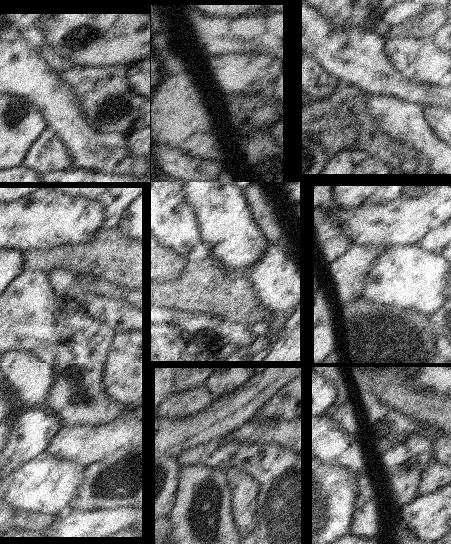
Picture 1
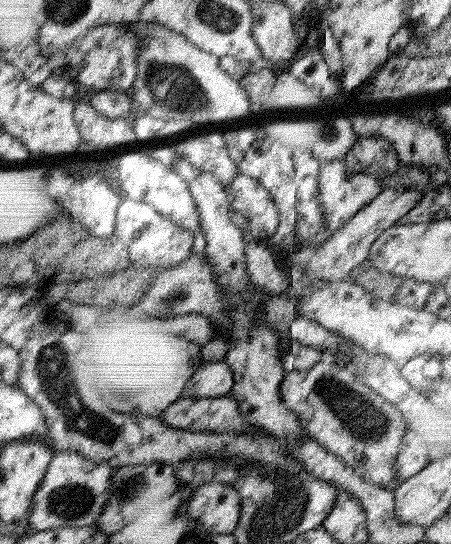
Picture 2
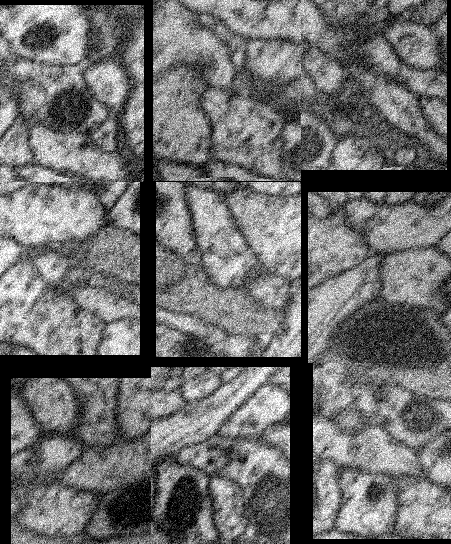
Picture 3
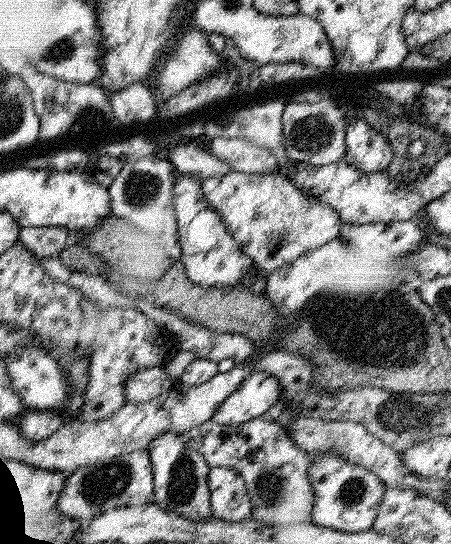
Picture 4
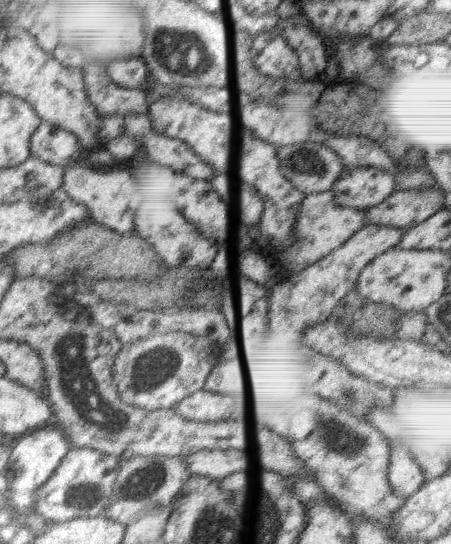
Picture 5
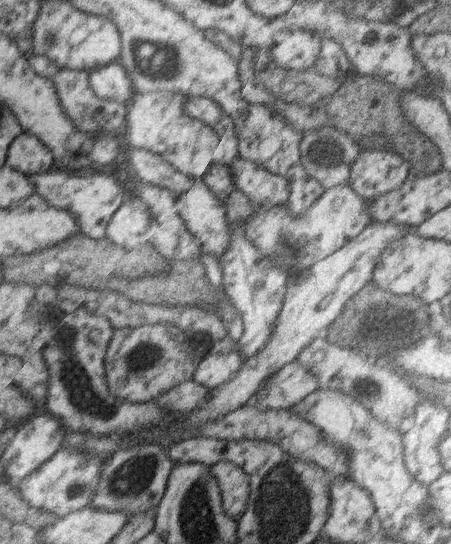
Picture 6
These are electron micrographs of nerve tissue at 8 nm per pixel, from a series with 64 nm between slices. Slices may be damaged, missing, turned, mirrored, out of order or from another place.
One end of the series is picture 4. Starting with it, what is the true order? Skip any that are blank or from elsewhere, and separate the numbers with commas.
4, 3, 1, 6, 5, 2

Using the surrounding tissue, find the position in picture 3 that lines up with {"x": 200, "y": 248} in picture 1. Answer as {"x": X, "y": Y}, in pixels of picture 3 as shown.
{"x": 196, "y": 252}

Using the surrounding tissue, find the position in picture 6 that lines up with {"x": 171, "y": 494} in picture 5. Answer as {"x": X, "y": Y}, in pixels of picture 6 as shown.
{"x": 164, "y": 486}

